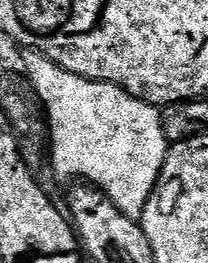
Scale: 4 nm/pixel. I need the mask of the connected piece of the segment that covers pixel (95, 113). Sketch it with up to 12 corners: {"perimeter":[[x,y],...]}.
{"perimeter":[[24,50],[56,176],[142,220],[158,106]]}

